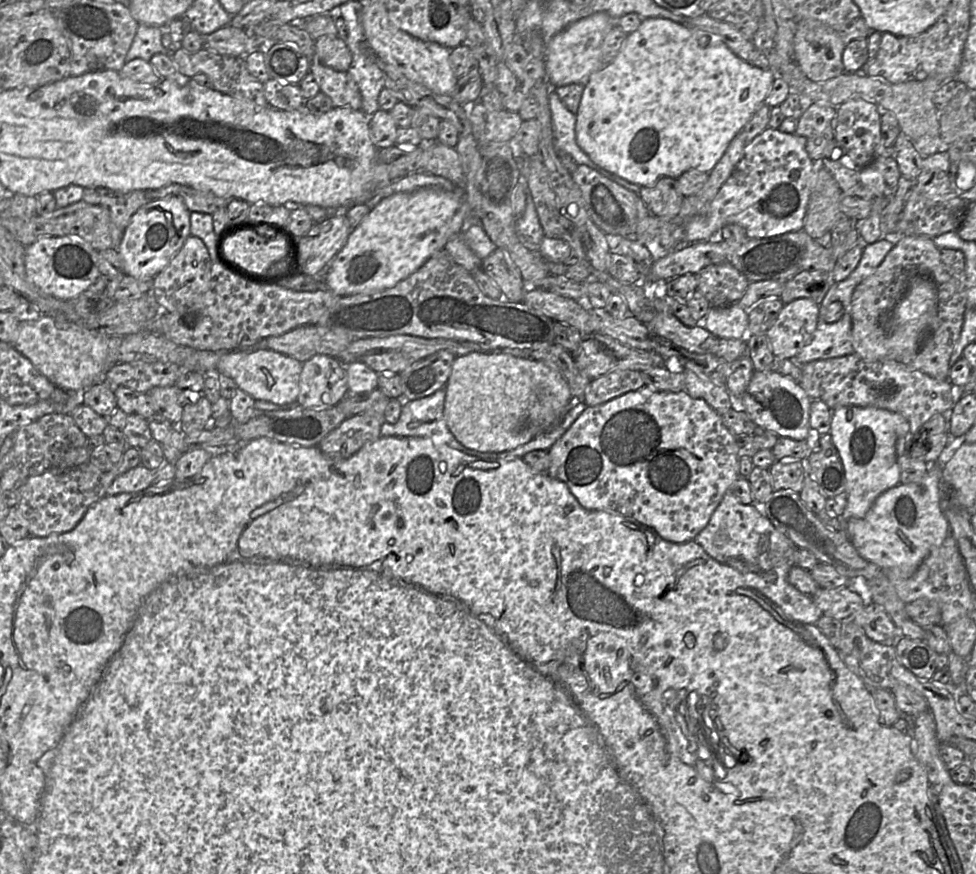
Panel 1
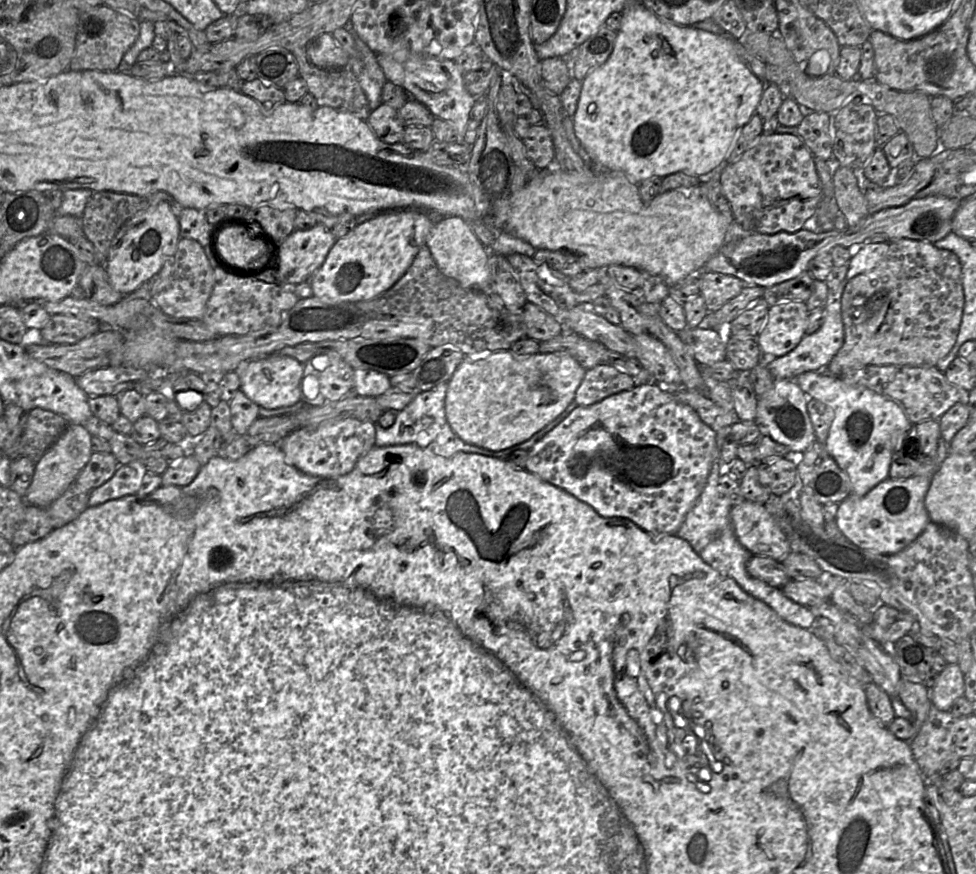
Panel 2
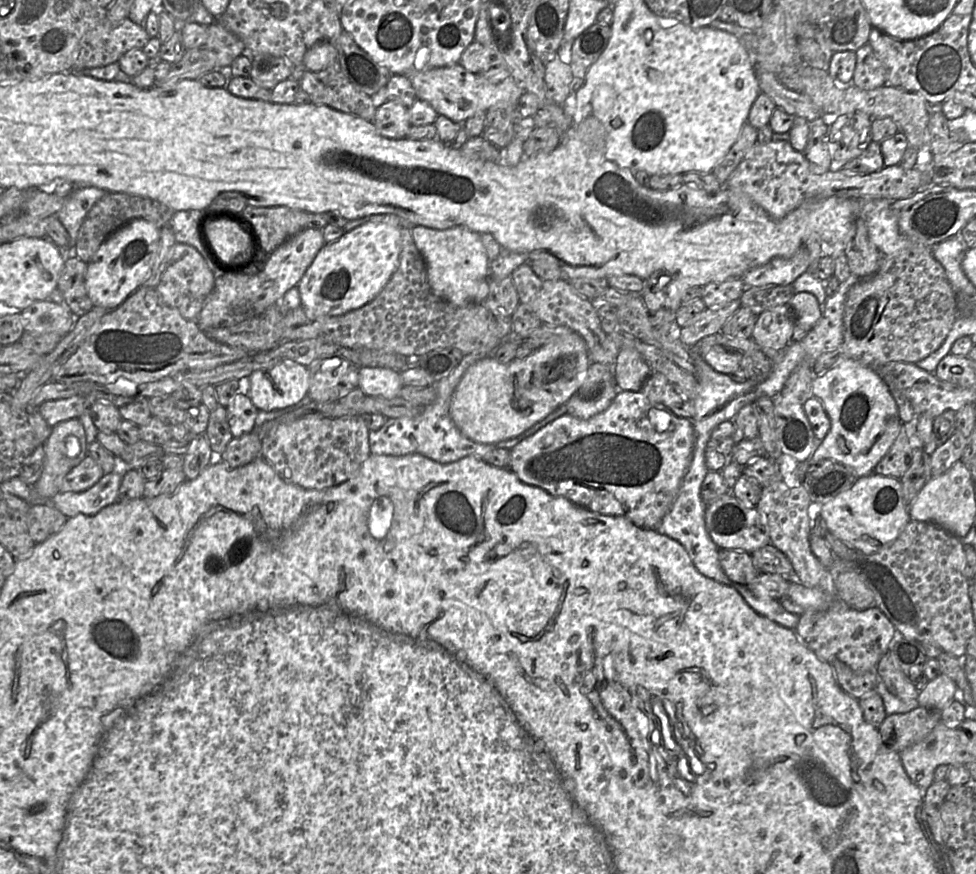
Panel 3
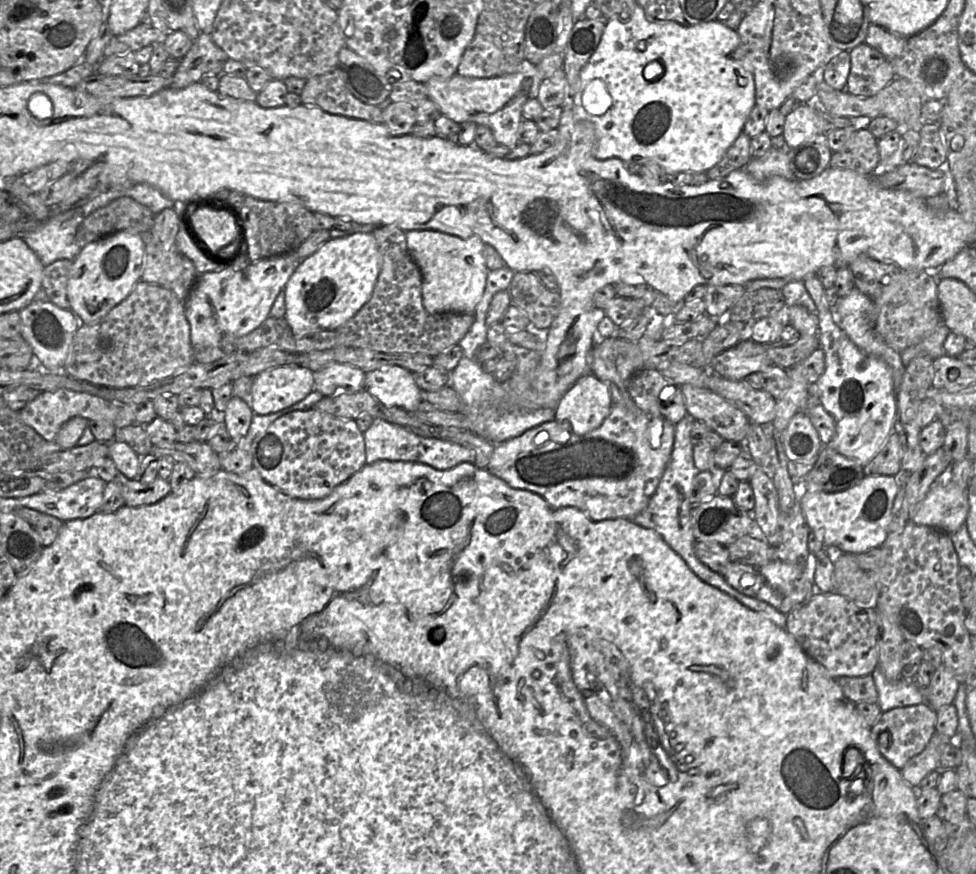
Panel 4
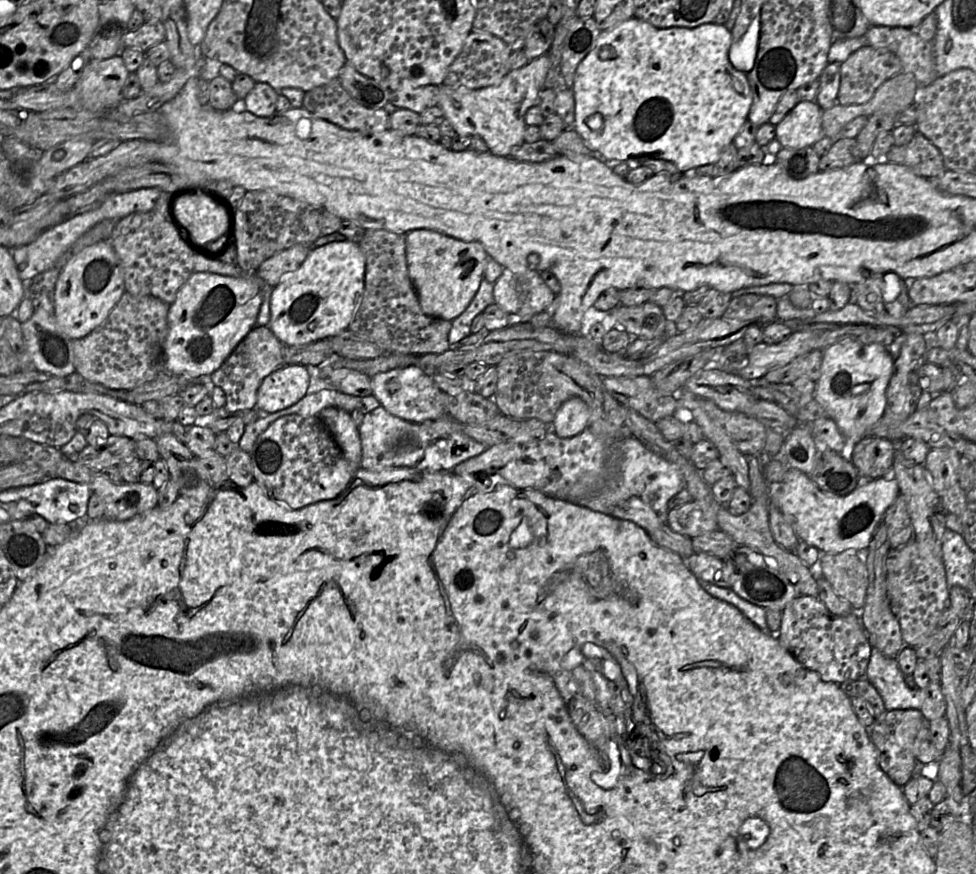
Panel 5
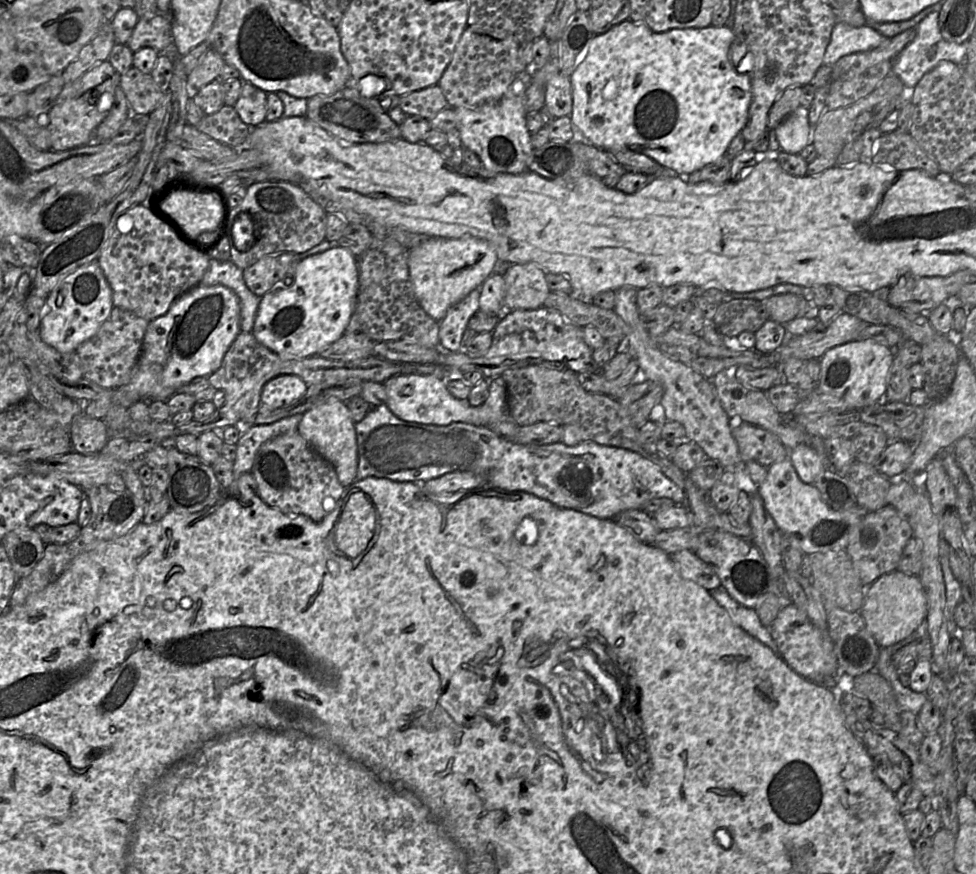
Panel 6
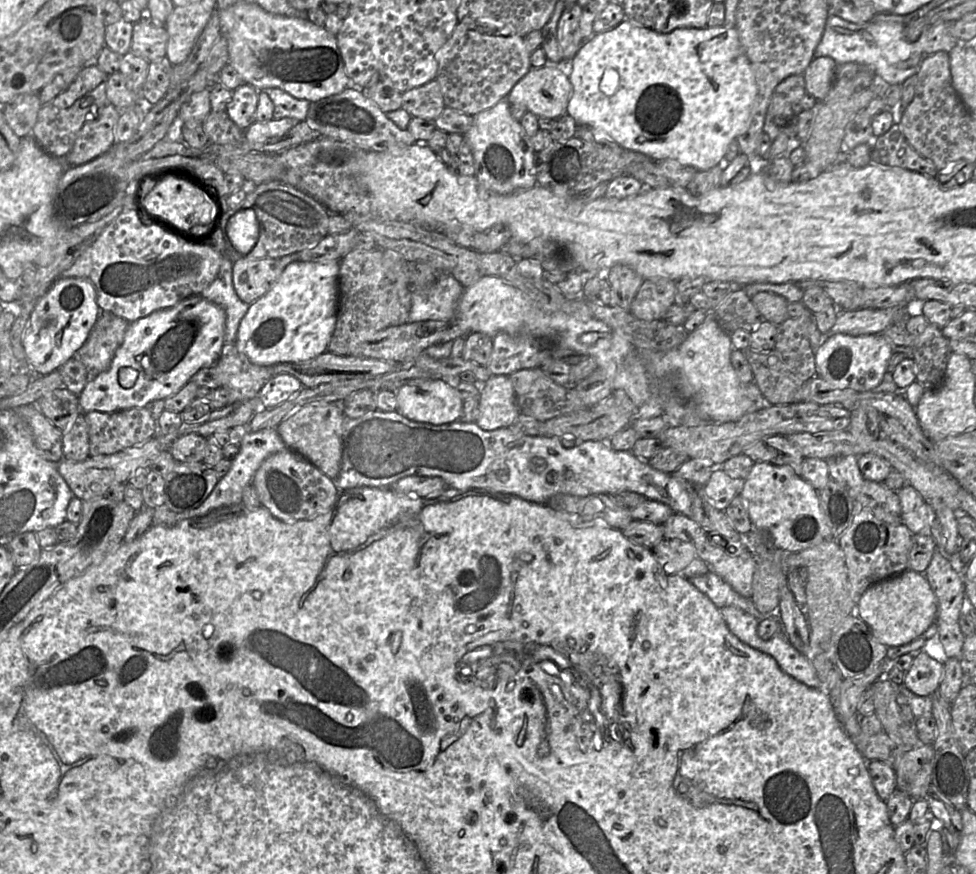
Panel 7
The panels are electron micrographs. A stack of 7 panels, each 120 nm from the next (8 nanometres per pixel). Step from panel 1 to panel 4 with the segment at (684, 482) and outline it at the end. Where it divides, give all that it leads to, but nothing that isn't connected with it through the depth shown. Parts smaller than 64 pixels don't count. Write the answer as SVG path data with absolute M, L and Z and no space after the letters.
M613 405L601 425L583 435L575 434L568 421L553 420L495 444L487 470L512 488L539 495L553 508L572 507L594 521L616 518L633 520L646 508L658 487L670 460L674 432L675 424L662 416L647 415L640 408L627 410Z

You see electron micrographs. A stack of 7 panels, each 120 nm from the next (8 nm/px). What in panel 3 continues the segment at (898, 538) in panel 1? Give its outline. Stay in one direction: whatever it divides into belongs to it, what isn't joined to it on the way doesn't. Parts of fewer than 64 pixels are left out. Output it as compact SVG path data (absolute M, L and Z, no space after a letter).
M874 472L858 478L849 489L821 504L819 515L825 521L829 533L865 554L887 547L911 521L900 479Z

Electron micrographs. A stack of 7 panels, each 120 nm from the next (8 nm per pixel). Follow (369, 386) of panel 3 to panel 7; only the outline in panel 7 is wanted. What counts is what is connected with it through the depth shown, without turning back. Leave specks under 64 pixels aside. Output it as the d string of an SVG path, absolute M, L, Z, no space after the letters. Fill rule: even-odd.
M492 375L481 391L474 423L482 430L492 431L511 426L518 415L509 375ZM442 379L403 385L395 394L397 412L412 421L441 425L459 420L462 414L462 398Z

